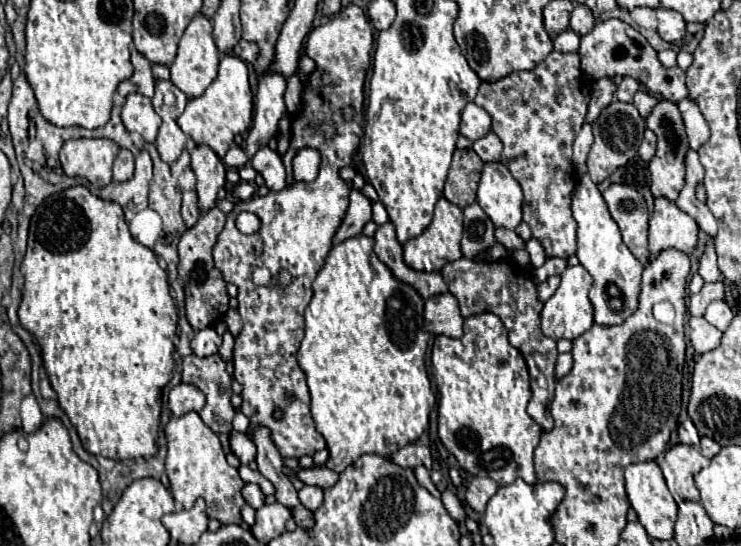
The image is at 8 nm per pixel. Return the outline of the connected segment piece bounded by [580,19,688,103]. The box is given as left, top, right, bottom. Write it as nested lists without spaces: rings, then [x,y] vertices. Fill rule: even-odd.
[[[608,19],[608,21],[600,21],[596,23],[596,27],[582,37],[580,43],[580,55],[582,55],[582,71],[590,77],[590,79],[602,79],[602,77],[634,77],[636,81],[640,81],[648,91],[662,95],[668,101],[682,101],[688,97],[688,89],[686,89],[686,73],[678,67],[664,69],[656,57],[656,51],[650,47],[650,43],[630,25],[622,23],[620,19]]]

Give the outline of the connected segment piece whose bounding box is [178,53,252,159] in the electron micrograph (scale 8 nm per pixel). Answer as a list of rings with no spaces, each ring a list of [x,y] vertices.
[[[226,53],[220,59],[218,77],[210,83],[204,95],[188,99],[184,113],[178,117],[178,125],[196,143],[210,145],[222,159],[230,149],[230,145],[234,143],[234,137],[238,133],[248,131],[250,121],[252,121],[252,91],[248,85],[248,67],[240,57]]]

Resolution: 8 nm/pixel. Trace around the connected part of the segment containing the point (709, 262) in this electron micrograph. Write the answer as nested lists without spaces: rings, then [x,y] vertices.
[[[710,237],[704,245],[704,253],[700,257],[700,267],[698,275],[704,281],[718,281],[720,279],[720,269],[716,265],[716,251],[714,251],[714,237]]]

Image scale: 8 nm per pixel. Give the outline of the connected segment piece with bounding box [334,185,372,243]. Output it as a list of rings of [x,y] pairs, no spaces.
[[[350,185],[350,207],[348,207],[348,213],[340,225],[340,229],[336,231],[336,237],[334,237],[334,243],[340,243],[340,241],[346,241],[354,235],[360,235],[362,233],[362,227],[372,219],[372,207],[370,207],[370,201],[362,195],[362,191],[358,191],[356,187]]]

